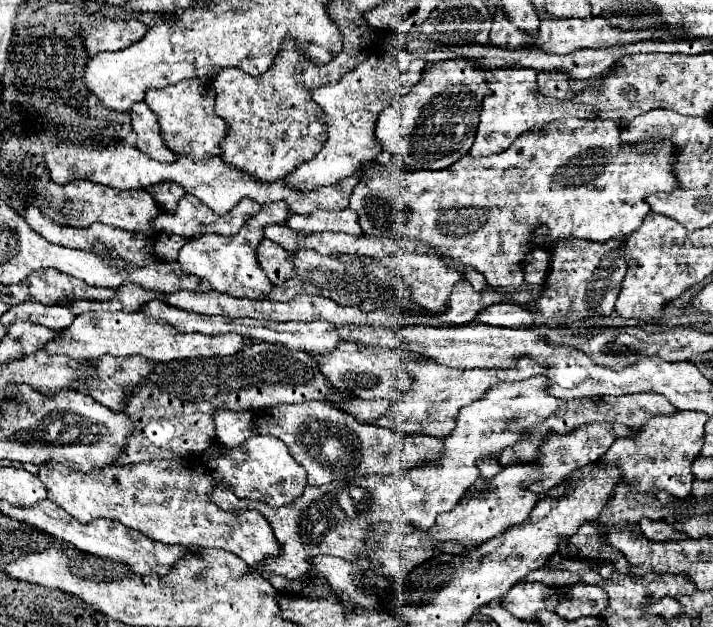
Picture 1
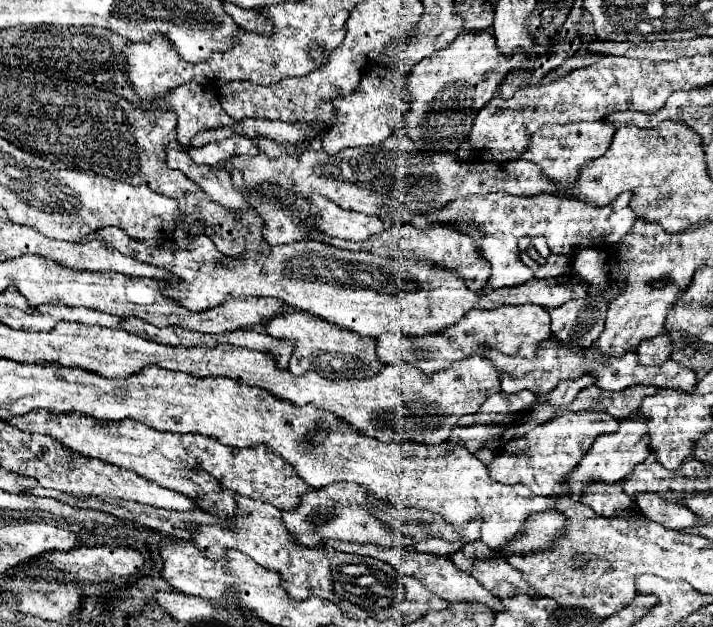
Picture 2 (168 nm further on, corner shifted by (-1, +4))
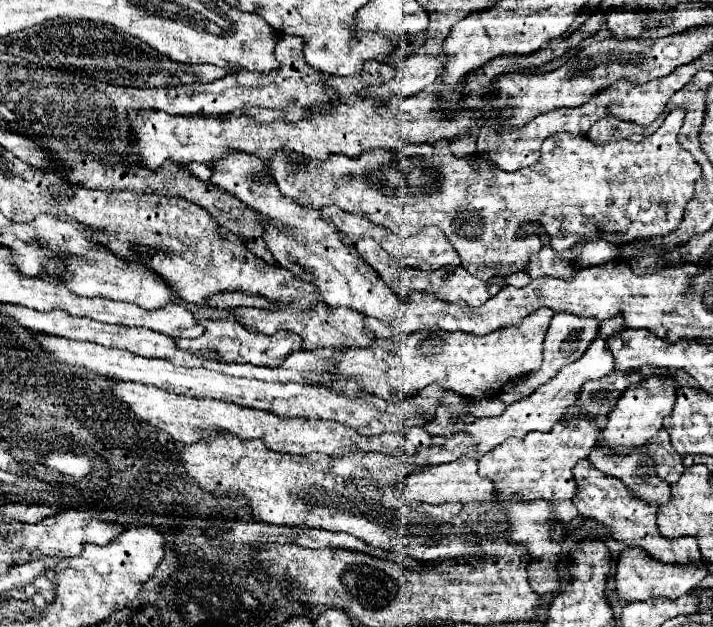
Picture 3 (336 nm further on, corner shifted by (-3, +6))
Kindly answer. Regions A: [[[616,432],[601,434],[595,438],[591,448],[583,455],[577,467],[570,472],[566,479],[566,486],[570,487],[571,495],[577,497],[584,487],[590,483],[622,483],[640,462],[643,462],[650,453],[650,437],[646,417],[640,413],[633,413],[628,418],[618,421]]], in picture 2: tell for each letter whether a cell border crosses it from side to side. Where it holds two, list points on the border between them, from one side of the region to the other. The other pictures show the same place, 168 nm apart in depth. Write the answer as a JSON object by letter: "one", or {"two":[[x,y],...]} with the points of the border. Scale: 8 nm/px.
{"A":"one"}

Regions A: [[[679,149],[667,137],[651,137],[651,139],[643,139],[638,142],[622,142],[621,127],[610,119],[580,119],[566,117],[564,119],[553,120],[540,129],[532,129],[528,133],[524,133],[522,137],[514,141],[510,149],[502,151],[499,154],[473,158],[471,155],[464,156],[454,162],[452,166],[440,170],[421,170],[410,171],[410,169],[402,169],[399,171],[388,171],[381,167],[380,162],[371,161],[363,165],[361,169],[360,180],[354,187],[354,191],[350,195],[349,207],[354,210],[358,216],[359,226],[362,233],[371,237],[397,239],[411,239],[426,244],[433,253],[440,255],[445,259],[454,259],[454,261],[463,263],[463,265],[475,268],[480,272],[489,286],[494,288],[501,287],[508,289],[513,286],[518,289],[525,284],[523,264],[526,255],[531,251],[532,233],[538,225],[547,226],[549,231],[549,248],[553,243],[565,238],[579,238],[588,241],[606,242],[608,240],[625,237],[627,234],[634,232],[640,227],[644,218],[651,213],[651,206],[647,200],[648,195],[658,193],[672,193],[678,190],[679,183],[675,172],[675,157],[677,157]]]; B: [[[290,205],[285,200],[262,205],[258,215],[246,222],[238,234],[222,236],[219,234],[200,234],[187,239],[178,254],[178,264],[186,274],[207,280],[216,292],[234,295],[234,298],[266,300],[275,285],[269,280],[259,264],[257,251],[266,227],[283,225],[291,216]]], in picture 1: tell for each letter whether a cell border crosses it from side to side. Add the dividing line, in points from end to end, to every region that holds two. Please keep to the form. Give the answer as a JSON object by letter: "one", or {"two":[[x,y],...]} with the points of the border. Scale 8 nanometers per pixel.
{"A":"one","B":"one"}

